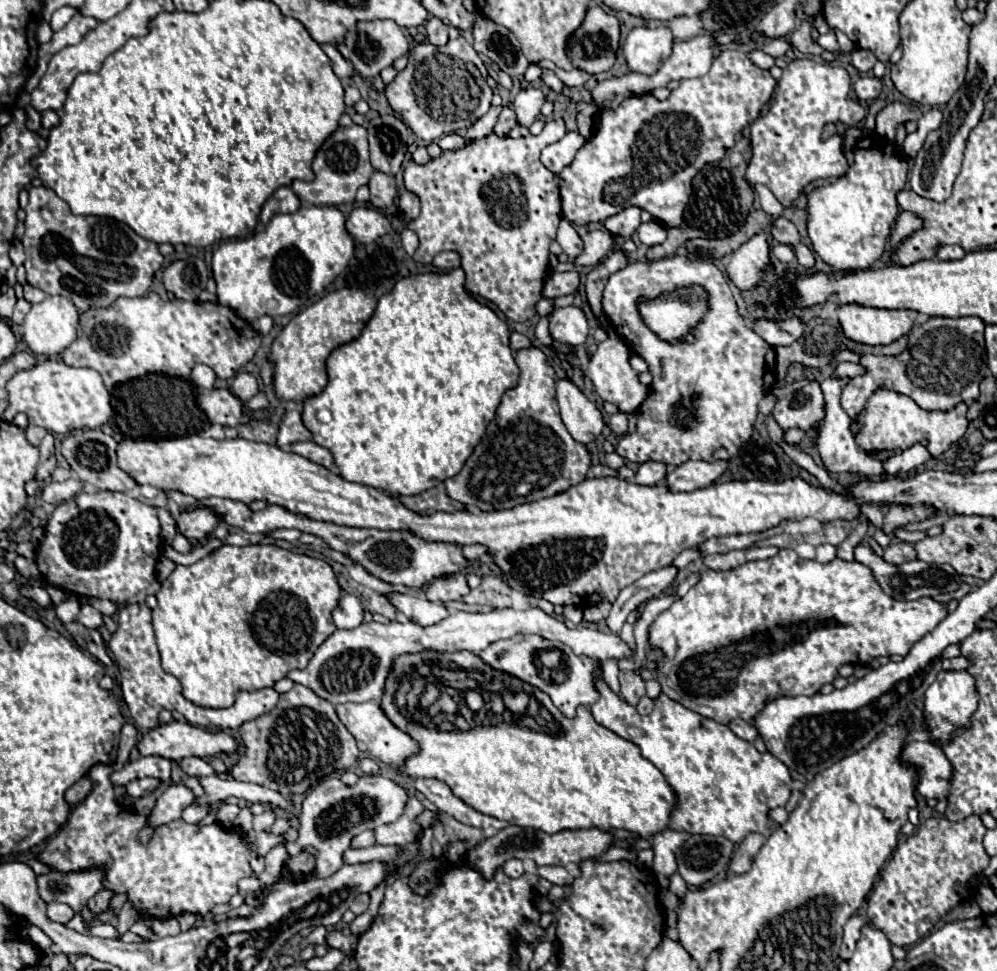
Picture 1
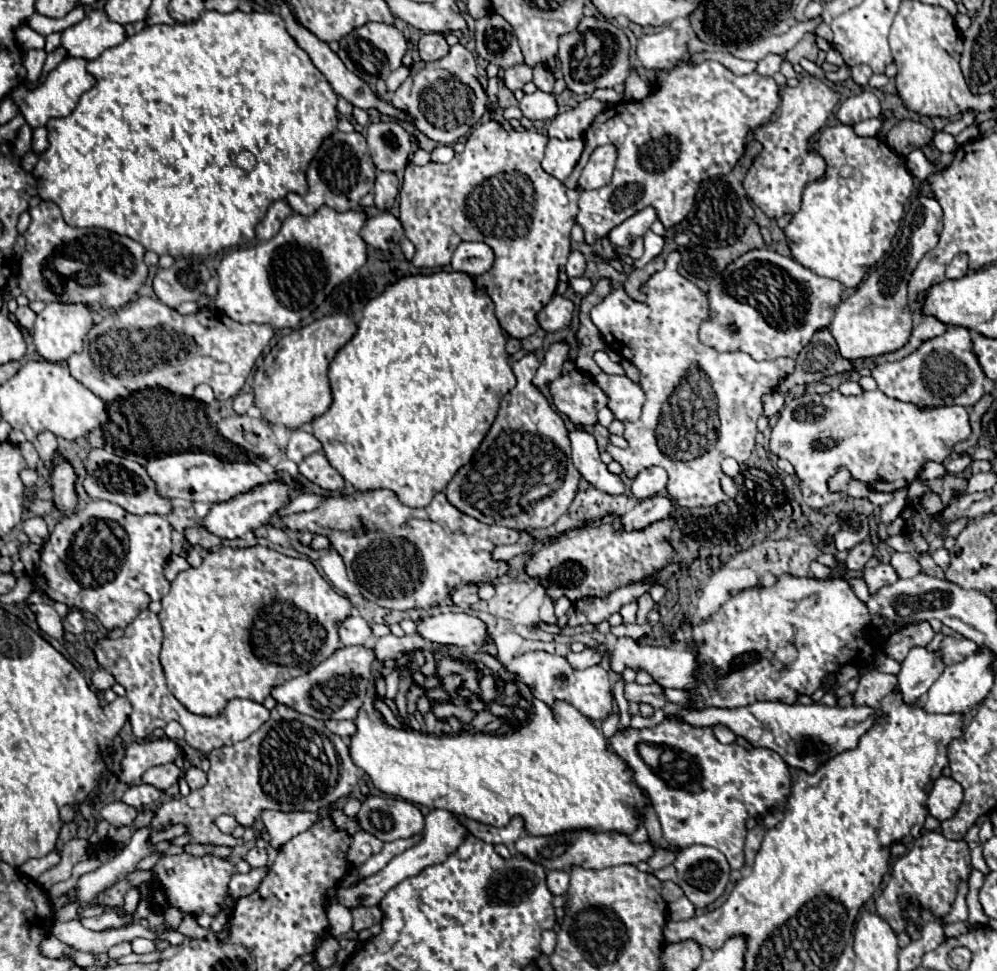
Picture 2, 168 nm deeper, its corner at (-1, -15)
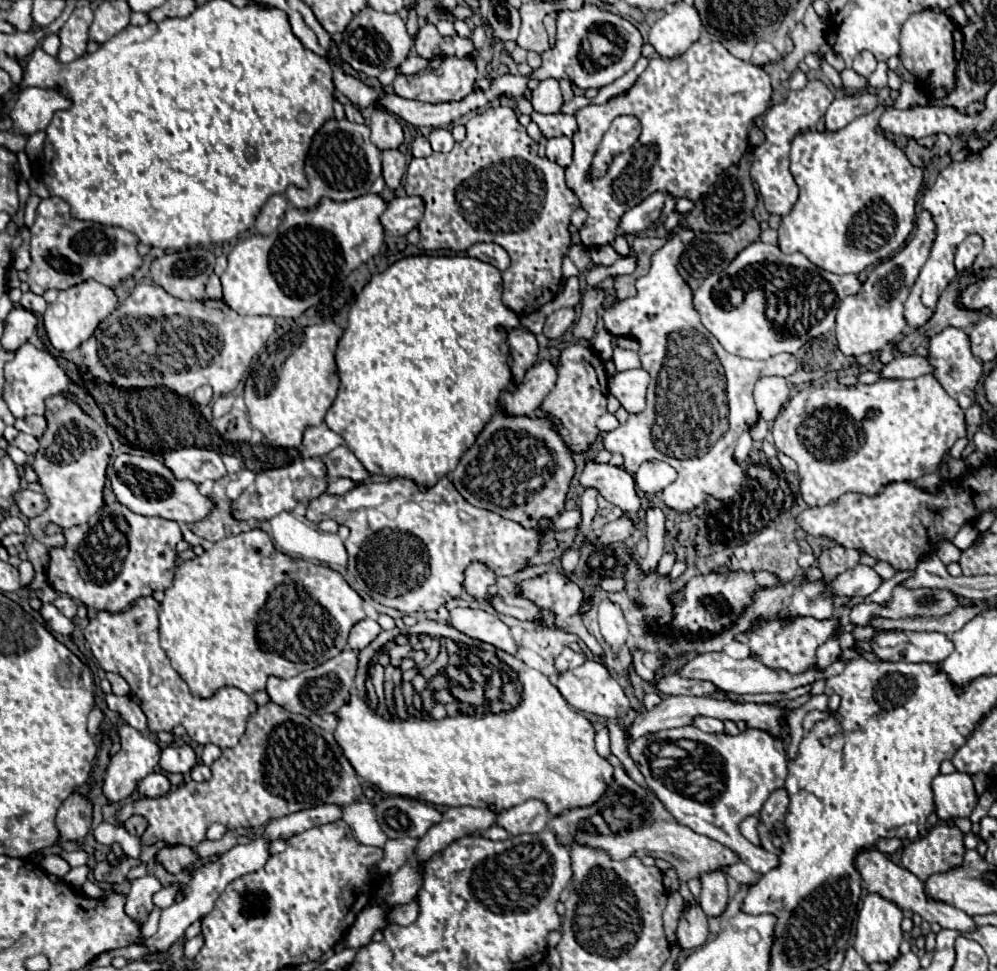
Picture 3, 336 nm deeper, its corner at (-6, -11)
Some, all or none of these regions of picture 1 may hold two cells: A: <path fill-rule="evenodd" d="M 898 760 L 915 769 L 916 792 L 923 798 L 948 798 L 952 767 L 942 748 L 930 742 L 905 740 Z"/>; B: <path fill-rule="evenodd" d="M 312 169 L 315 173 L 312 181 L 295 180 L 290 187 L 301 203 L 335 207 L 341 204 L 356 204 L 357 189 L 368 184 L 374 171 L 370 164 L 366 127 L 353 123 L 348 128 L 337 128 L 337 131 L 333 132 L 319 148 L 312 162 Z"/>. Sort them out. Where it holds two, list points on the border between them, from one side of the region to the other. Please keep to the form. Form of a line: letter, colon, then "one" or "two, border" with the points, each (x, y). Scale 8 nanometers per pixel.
A: one
B: one

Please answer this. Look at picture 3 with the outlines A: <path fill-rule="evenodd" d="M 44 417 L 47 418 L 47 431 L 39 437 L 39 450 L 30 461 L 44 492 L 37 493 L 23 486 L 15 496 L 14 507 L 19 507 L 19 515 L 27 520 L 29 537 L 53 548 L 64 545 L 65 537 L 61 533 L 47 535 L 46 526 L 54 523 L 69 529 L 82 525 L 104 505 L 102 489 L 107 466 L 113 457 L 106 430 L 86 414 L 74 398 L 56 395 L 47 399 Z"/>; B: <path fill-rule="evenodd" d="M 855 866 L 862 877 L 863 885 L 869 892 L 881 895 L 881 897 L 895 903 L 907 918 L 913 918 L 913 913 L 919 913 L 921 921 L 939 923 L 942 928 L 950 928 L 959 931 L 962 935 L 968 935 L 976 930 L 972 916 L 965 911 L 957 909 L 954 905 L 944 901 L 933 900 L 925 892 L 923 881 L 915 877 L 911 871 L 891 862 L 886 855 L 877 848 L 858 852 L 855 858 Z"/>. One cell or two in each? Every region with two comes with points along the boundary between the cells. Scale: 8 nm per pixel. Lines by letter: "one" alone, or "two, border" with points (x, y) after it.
A: two, border (44, 492), (48, 500), (48, 507), (40, 514), (27, 520)
B: one

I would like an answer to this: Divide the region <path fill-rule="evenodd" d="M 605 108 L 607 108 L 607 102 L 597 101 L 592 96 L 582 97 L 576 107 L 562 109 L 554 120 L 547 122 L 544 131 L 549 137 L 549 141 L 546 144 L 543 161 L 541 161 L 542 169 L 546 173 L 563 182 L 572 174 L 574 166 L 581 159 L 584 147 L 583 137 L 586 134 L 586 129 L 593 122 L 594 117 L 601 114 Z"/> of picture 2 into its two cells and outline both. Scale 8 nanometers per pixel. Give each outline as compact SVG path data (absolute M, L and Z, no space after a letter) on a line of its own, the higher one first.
M592 96L582 97L576 107L564 108L554 120L549 120L544 131L549 138L583 139L594 117L601 114L605 108L607 108L607 102L597 101Z
M549 138L543 161L541 161L542 169L564 182L572 174L574 166L581 159L583 147L583 139Z

